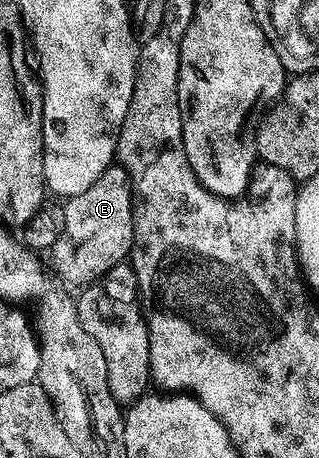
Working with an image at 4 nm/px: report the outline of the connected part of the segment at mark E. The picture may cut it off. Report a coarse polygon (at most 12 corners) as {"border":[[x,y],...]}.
{"border":[[106,168],[62,205],[49,249],[63,280],[86,286],[135,242],[131,181]]}

